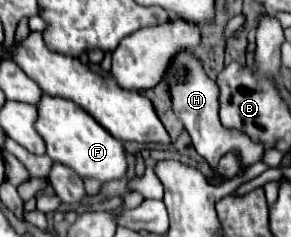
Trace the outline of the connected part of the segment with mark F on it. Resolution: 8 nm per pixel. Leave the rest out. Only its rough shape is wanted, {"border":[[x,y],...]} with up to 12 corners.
{"border":[[42,96],[48,156],[102,184],[128,174],[120,140],[70,100]]}

